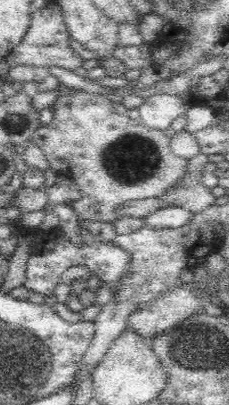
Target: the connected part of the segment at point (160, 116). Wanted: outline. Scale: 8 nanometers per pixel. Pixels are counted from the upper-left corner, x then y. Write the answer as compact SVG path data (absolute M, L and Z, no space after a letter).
M152 94L140 105L139 121L151 131L172 133L173 122L179 116L186 115L190 104L177 95Z

